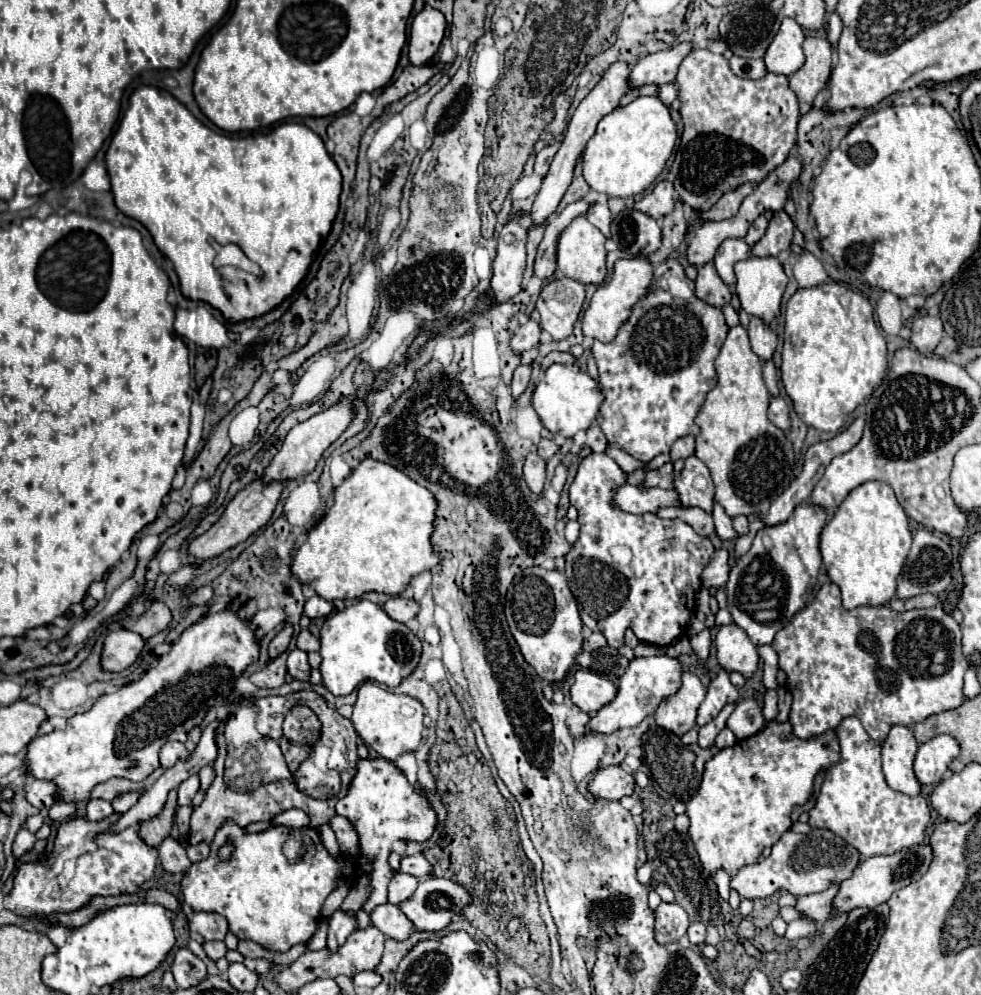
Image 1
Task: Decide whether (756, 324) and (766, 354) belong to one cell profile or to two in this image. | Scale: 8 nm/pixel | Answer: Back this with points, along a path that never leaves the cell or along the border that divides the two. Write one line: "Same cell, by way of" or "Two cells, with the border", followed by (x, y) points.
Same cell, by way of (764, 350)

